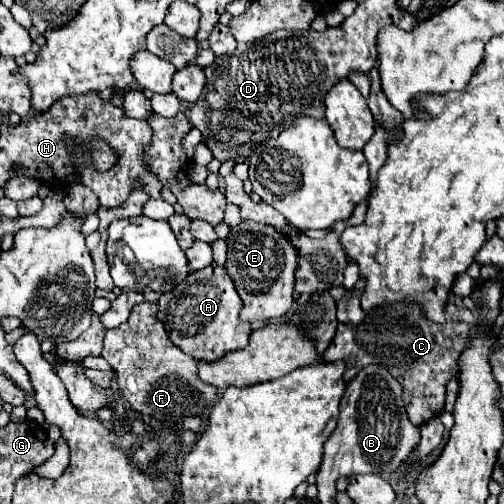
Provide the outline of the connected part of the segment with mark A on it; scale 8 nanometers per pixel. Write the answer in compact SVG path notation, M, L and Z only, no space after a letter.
M210 264L200 272L190 272L182 286L158 300L158 308L170 340L196 360L220 360L228 352L244 350L248 346L250 326L238 320L242 300L222 266Z

